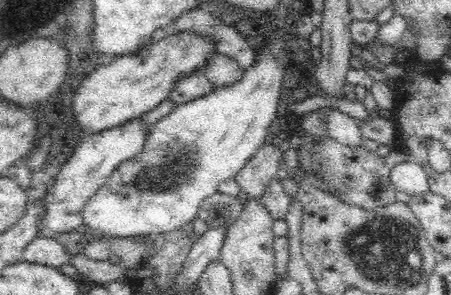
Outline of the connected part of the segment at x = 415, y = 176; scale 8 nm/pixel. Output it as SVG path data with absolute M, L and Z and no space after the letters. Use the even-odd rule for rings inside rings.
M405 160L395 165L391 169L390 179L397 191L403 191L410 196L429 190L425 169L414 162Z

